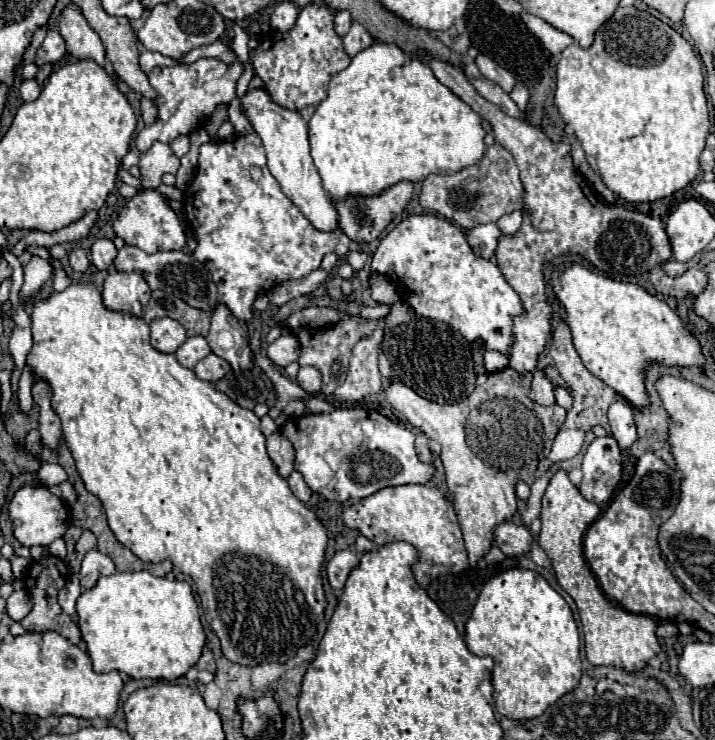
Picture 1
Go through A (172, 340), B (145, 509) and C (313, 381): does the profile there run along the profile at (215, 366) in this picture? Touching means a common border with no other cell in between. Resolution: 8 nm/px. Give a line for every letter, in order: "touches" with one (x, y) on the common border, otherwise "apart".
A: apart
B: touches (202, 379)
C: apart

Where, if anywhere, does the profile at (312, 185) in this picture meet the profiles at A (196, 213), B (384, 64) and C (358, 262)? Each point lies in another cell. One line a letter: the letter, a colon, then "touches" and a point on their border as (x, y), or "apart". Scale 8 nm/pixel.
A: touches (284, 193)
B: touches (314, 164)
C: apart

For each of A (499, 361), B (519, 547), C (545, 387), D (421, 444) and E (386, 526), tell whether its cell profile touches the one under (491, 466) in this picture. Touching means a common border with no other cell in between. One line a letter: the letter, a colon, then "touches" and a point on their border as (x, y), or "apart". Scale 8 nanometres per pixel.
A: touches (497, 371)
B: touches (496, 527)
C: touches (533, 399)
D: touches (424, 433)
E: touches (461, 531)

